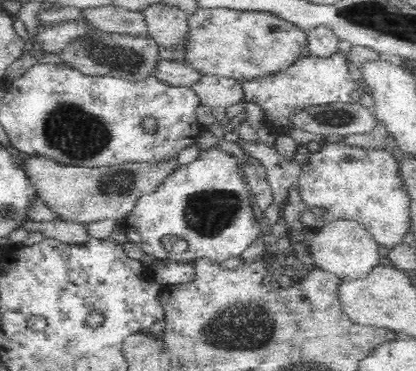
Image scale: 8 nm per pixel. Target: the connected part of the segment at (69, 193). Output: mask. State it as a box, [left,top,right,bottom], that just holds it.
[25,155,178,224]

